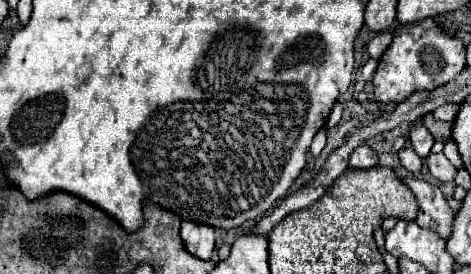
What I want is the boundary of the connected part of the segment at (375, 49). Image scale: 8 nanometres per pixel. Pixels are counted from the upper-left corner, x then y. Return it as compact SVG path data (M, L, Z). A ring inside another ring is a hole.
M381 32L377 34L369 46L367 46L367 52L371 58L381 58L381 54L391 46L391 40L393 40L393 34L391 32Z

